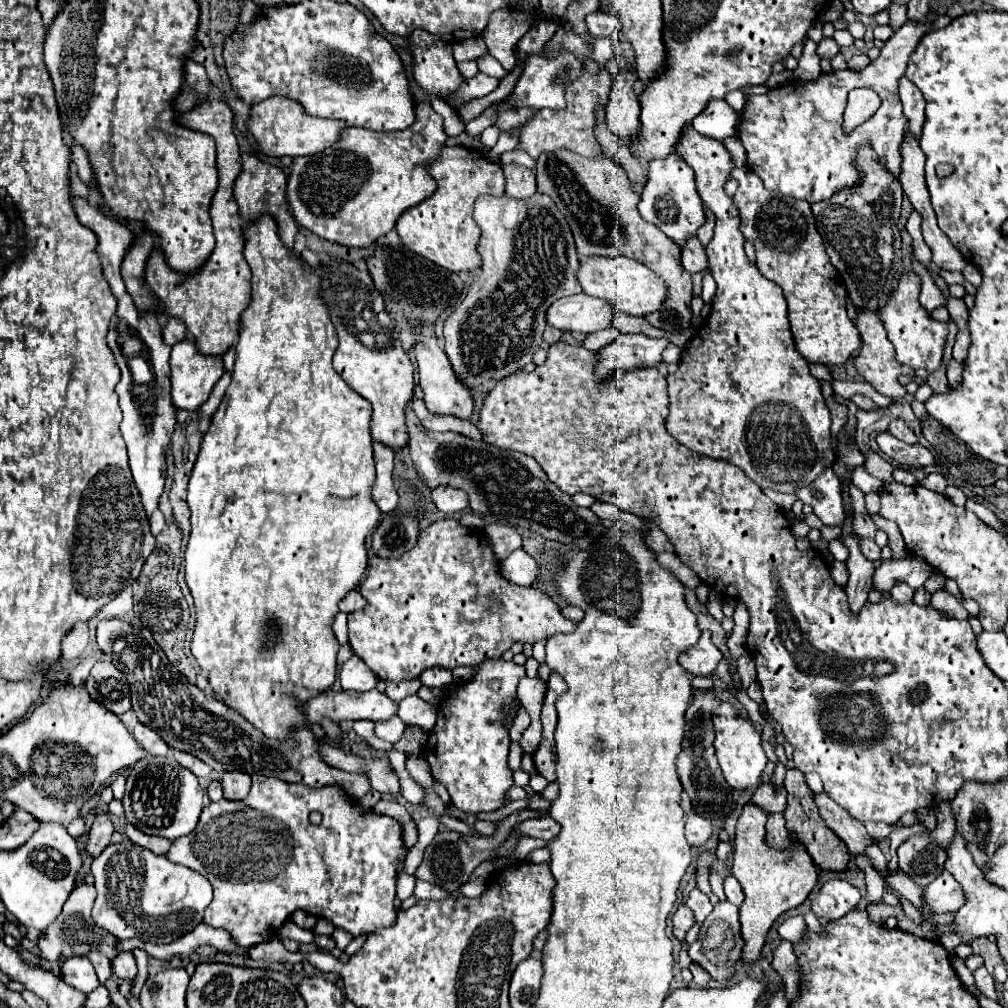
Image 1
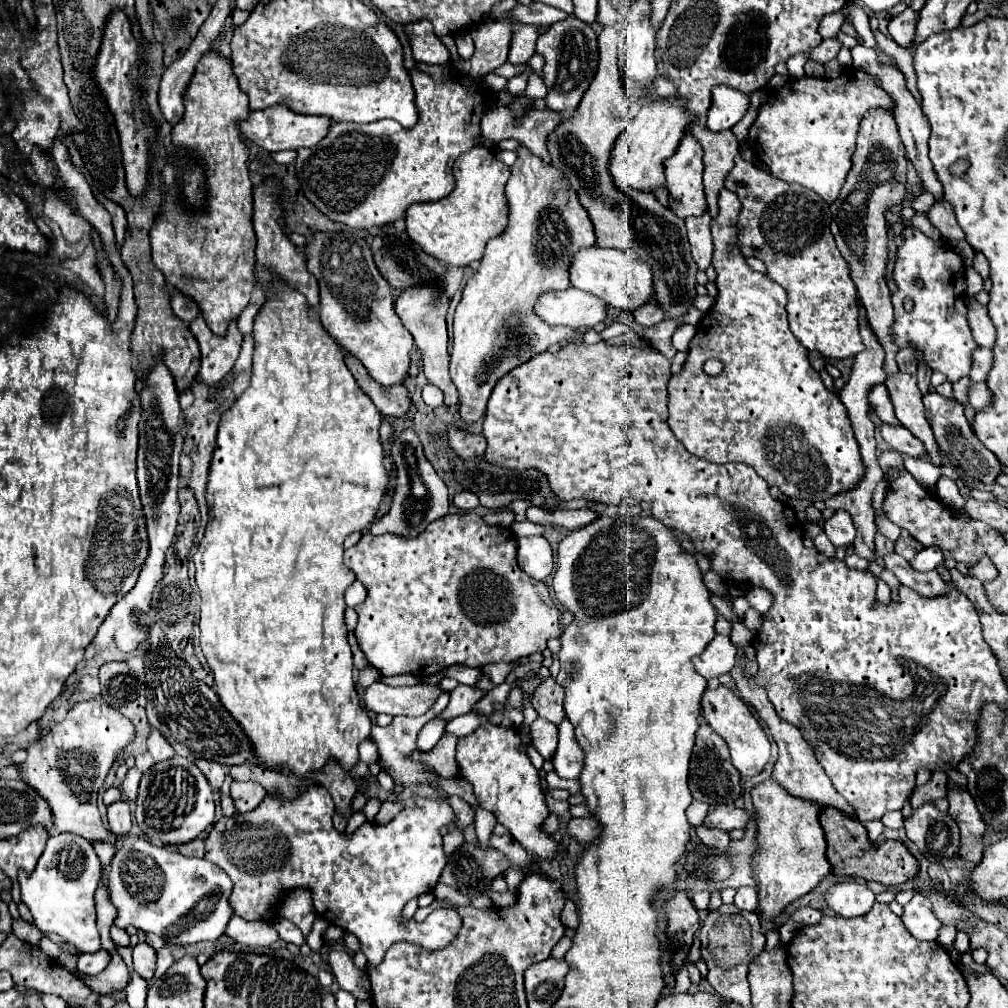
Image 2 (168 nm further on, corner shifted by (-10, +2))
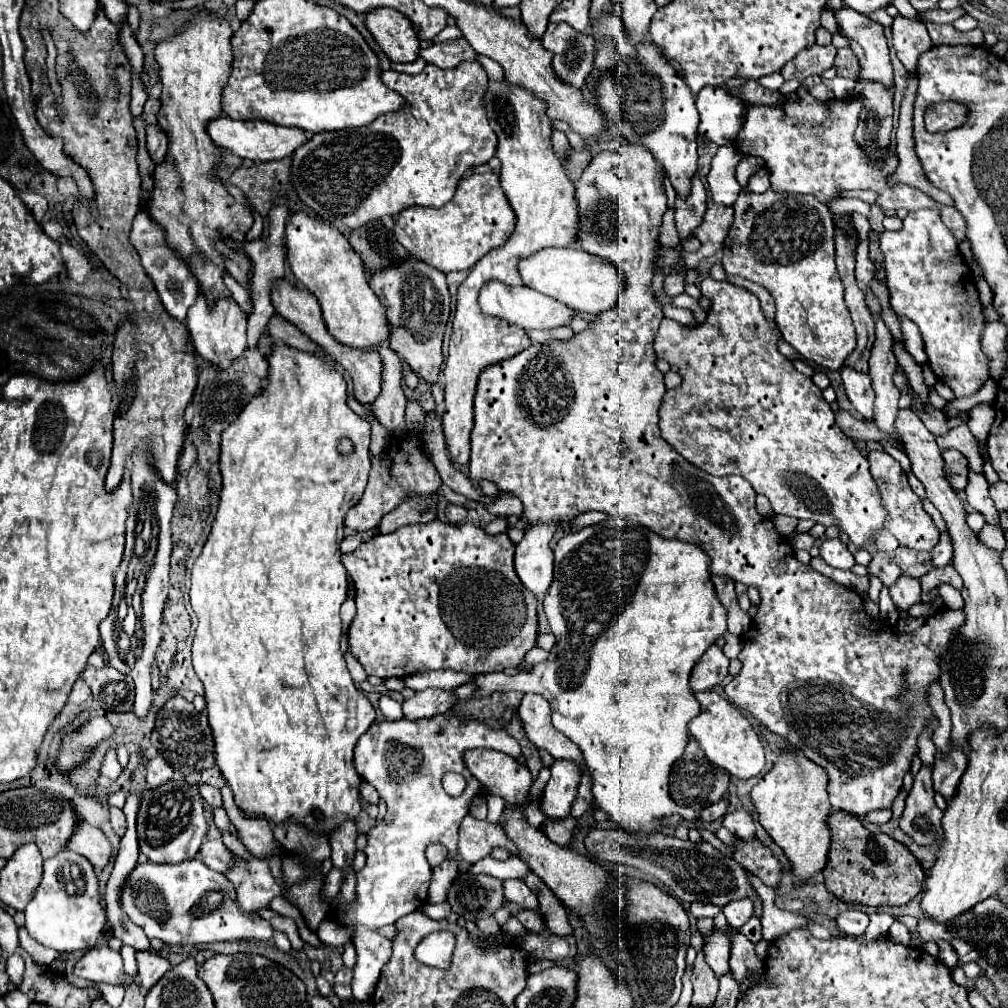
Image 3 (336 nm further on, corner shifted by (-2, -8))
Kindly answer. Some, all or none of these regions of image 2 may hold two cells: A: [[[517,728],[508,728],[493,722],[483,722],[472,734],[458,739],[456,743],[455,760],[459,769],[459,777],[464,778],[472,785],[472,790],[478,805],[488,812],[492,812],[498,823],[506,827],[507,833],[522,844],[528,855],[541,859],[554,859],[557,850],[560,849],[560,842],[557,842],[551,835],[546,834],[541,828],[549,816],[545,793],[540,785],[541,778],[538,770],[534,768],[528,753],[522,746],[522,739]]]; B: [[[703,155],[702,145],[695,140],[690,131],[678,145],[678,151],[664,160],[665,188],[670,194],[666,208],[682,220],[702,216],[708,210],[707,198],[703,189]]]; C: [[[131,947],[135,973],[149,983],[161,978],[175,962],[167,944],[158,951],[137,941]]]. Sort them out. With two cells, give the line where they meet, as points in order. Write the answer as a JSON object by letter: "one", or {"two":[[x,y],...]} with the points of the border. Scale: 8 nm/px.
{"A":"one","B":"one","C":{"two":[[157,951],[155,954],[156,967],[151,977],[152,980]]}}

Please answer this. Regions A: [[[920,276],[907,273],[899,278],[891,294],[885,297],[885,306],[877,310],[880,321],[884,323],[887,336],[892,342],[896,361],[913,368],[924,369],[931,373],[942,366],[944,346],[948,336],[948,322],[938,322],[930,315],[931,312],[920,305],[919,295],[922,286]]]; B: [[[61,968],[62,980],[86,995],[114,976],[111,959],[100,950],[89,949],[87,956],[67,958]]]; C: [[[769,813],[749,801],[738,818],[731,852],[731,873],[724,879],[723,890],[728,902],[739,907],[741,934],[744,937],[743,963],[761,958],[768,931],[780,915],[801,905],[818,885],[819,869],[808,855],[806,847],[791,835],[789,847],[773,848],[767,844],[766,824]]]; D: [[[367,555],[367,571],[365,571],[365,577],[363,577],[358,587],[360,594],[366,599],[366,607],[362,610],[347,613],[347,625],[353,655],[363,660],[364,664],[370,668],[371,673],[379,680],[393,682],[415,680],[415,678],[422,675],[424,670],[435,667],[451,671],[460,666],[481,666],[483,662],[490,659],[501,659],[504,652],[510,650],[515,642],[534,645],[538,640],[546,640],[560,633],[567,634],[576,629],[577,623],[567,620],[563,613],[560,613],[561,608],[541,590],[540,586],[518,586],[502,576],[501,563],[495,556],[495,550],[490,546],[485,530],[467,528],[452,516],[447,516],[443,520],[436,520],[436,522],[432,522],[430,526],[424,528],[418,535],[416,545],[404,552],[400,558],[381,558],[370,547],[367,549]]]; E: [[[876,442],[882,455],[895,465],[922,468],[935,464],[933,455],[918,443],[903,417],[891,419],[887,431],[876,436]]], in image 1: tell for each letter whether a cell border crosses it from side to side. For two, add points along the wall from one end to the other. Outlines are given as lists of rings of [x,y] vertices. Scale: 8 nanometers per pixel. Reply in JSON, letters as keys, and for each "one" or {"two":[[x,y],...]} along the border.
{"A":"one","B":{"two":[[87,956],[87,959],[93,966],[98,983]]},"C":{"two":[[731,873],[741,885],[744,895],[739,907]]},"D":"one","E":{"two":[[887,431],[906,443],[917,443]]}}

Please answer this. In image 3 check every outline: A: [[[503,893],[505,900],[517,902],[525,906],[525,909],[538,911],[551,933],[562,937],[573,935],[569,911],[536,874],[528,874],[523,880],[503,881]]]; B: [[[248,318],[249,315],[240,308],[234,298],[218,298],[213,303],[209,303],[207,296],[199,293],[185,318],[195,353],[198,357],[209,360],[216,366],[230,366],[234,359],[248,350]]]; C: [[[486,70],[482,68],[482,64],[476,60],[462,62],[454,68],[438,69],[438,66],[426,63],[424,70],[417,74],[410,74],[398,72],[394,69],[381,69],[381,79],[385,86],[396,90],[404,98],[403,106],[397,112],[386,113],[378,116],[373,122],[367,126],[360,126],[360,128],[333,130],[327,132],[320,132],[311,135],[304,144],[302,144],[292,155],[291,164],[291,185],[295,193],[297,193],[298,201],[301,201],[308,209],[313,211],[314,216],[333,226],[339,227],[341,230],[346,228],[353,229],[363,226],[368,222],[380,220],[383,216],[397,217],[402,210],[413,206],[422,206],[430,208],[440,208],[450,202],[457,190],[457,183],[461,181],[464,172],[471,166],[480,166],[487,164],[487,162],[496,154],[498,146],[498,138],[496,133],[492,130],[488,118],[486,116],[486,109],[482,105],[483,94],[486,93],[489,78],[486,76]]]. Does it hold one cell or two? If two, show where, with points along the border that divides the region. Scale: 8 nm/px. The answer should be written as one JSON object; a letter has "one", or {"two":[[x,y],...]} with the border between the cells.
{"A":{"two":[[523,879],[527,887],[536,896],[538,910]]},"B":"one","C":"one"}

